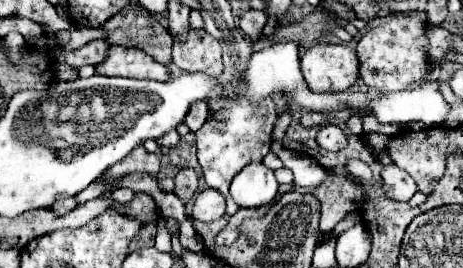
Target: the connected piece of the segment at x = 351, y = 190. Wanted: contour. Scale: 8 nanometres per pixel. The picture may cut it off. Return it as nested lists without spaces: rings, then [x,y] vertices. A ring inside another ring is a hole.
[[[328,171],[328,179],[316,189],[304,189],[294,185],[294,190],[299,193],[314,193],[322,203],[322,217],[320,217],[320,231],[328,235],[334,225],[344,219],[346,213],[358,207],[362,201],[362,189],[348,177],[348,175],[334,175]]]

